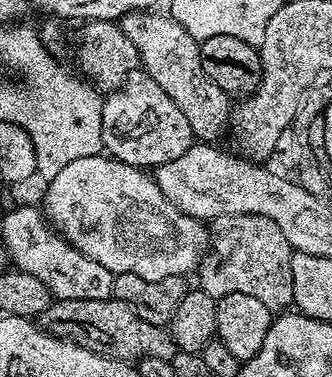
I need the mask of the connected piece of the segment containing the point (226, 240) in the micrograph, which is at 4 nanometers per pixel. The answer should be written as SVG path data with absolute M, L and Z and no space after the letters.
M258 214L223 216L210 224L210 247L198 269L199 287L206 294L222 297L226 294L251 294L273 314L279 314L292 304L290 262L293 250L270 218Z

